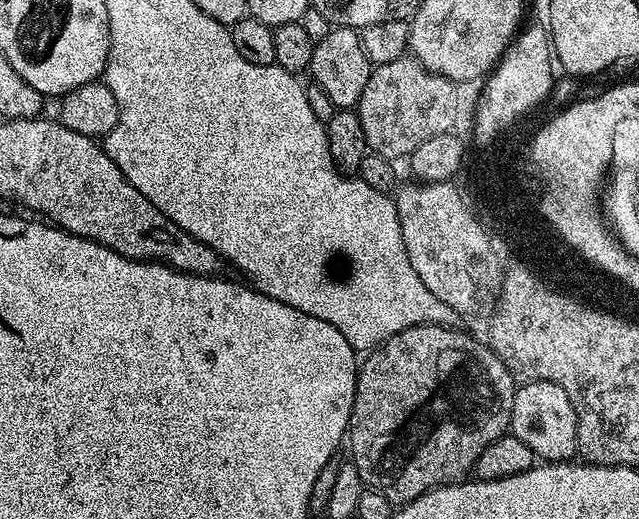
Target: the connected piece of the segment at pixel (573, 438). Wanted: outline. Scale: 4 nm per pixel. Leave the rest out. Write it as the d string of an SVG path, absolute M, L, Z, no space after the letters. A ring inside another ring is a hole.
M552 380L530 382L517 390L509 432L528 444L543 462L567 462L579 450L575 407L567 391Z

